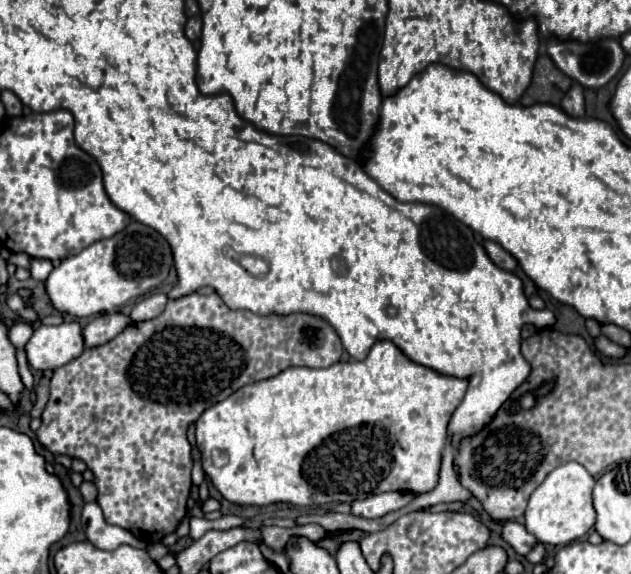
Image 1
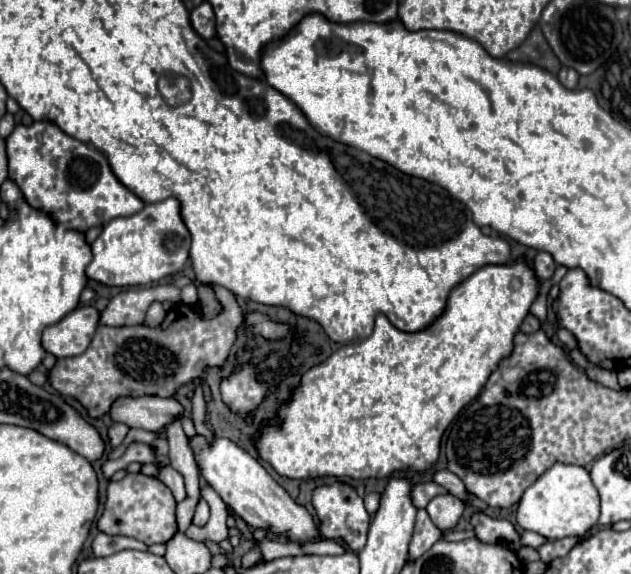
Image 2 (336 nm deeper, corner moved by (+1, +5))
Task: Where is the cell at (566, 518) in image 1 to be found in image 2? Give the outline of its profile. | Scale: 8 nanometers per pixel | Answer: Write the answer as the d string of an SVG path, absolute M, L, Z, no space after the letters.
M555 464L543 476L529 486L517 508L517 524L523 530L537 532L547 540L559 540L565 536L581 538L599 518L599 492L593 486L589 472L583 466Z

